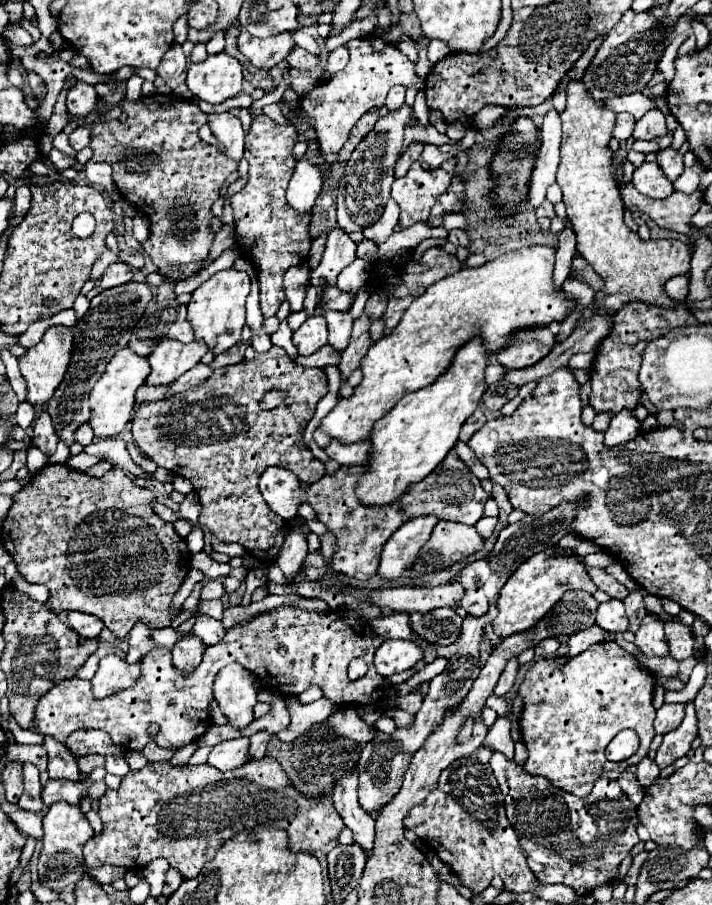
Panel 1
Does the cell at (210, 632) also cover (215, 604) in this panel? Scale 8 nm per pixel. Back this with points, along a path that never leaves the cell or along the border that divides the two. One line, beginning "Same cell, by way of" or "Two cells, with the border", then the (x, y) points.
Two cells, with the border (199, 613), (213, 617), (217, 620), (221, 620)

